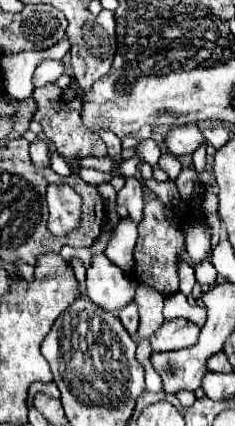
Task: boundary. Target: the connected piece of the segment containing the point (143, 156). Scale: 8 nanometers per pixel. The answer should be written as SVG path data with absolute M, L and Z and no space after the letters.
M152 139L142 140L136 144L136 156L140 158L140 162L148 162L150 166L154 166L161 155L160 147Z

